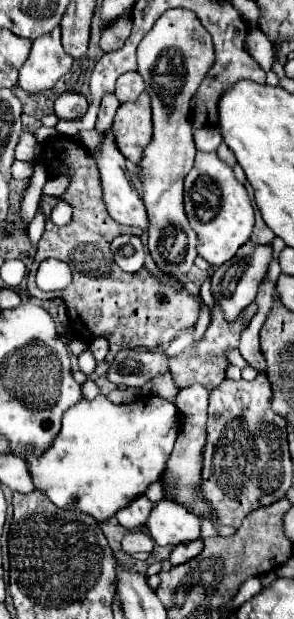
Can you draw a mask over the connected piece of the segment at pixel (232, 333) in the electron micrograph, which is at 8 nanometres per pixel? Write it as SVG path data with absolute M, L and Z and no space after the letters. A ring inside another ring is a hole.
M217 311L215 317L213 317L213 321L211 321L211 325L209 325L209 329L205 331L203 339L199 343L191 345L189 349L185 349L183 353L179 353L177 357L169 359L169 371L171 371L173 379L175 379L175 383L179 387L191 387L193 383L201 383L209 391L213 391L225 379L225 369L229 365L227 351L239 345L239 335L241 335L243 329L245 329L243 315L235 323L227 323L223 319L223 315Z

